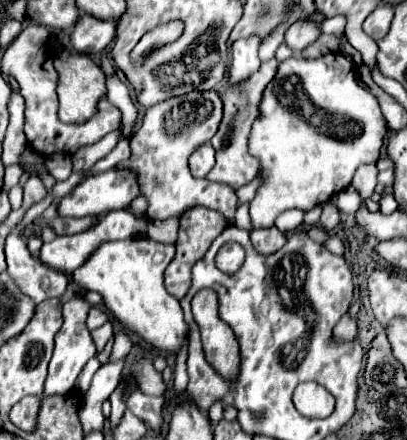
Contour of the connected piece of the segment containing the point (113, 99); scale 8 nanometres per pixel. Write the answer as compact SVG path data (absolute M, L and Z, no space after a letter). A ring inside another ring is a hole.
M116 73L106 76L107 97L112 105L115 105L121 111L123 122L123 137L135 132L135 122L138 116L138 110L133 104L130 96L130 89L124 84Z

